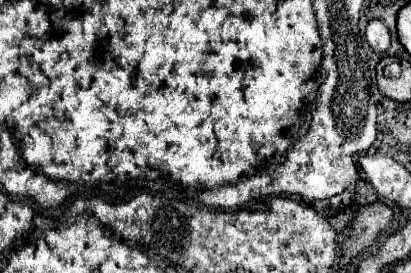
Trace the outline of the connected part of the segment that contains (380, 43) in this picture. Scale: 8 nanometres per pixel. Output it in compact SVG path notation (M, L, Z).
M372 19L366 27L366 41L368 45L380 53L380 55L386 55L388 47L390 47L390 33L388 33L388 27L380 21L380 19Z

